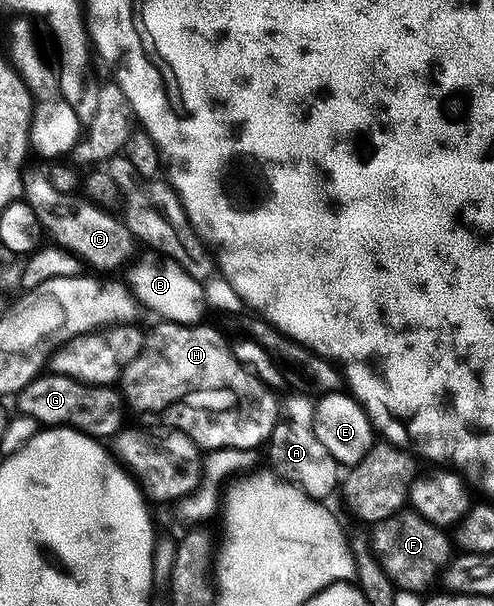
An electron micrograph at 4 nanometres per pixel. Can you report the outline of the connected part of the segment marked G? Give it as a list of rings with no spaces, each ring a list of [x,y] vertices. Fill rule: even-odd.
[[[44,372],[19,390],[17,401],[18,413],[29,416],[43,428],[69,426],[72,430],[88,434],[90,438],[111,440],[125,426],[125,403],[122,393],[114,385],[90,386],[69,376]]]

